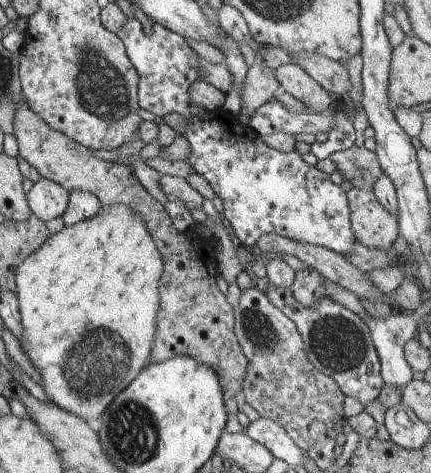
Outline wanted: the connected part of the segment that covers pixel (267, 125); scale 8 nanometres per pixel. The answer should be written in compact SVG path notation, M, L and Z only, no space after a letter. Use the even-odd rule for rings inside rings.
M275 96L261 105L251 115L248 123L261 136L283 132L297 135L297 133L330 132L334 127L335 114L315 114L309 111L305 114L290 112Z

